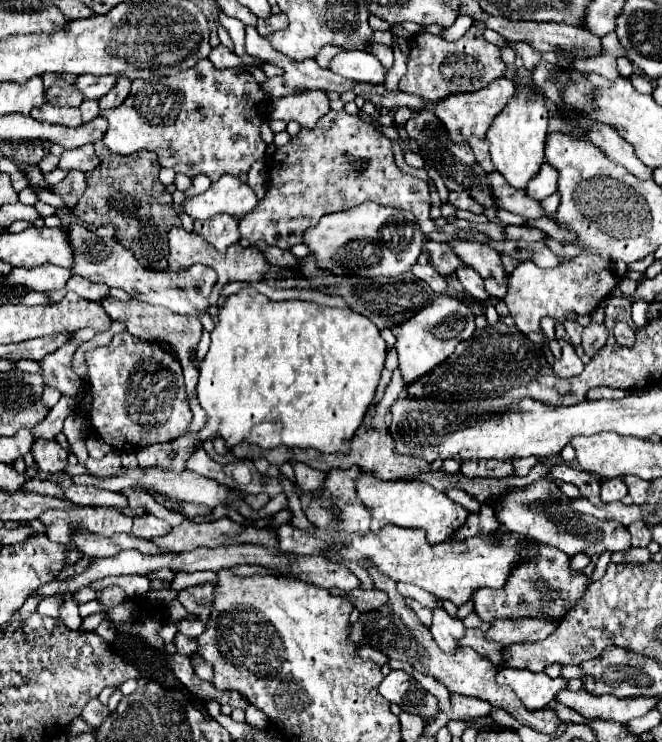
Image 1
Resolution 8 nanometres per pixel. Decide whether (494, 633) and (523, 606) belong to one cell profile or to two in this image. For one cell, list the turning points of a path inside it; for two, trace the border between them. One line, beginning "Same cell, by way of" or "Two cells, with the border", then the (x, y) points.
Two cells, with the border (492, 624), (500, 620), (517, 620), (518, 618), (542, 618), (542, 620), (547, 620), (548, 622), (558, 621), (559, 623)

